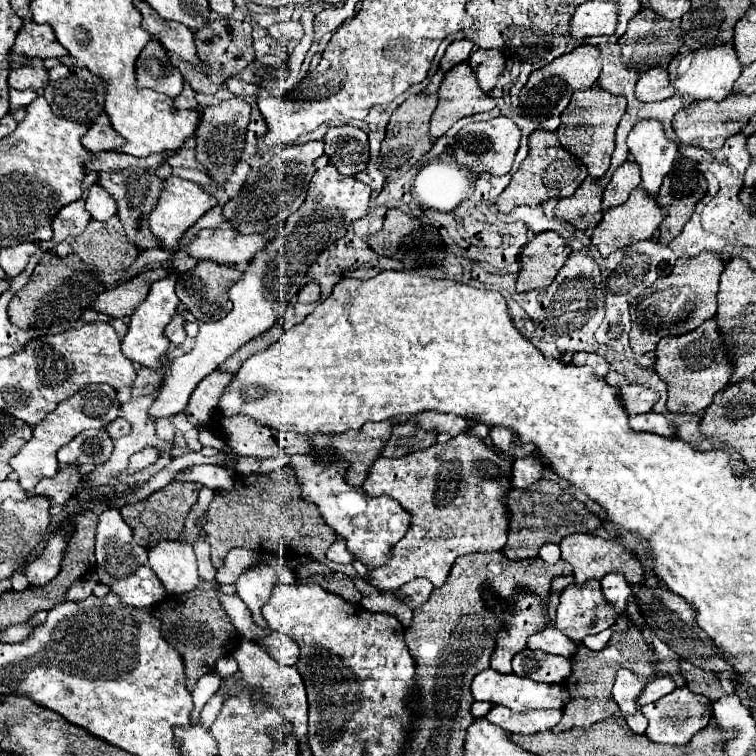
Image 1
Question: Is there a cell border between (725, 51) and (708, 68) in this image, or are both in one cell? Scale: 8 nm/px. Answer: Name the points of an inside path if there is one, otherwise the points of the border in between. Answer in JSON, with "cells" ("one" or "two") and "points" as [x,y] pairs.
{"cells":"one","points":[[718,64]]}

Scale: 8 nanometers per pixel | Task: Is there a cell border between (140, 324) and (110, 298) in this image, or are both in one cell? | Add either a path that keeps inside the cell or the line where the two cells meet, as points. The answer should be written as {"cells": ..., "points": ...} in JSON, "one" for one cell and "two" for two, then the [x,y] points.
{"cells":"two","points":[[128,320],[137,308],[137,305],[142,303],[149,294],[151,285],[155,281],[164,279],[170,272],[175,271]]}

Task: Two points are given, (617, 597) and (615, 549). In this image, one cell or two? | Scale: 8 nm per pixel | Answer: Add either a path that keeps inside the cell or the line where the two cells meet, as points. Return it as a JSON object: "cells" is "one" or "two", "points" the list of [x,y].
{"cells":"two","points":[[600,580],[603,579],[603,577],[606,577],[607,573],[623,572],[624,576],[627,578],[627,581],[633,587]]}

